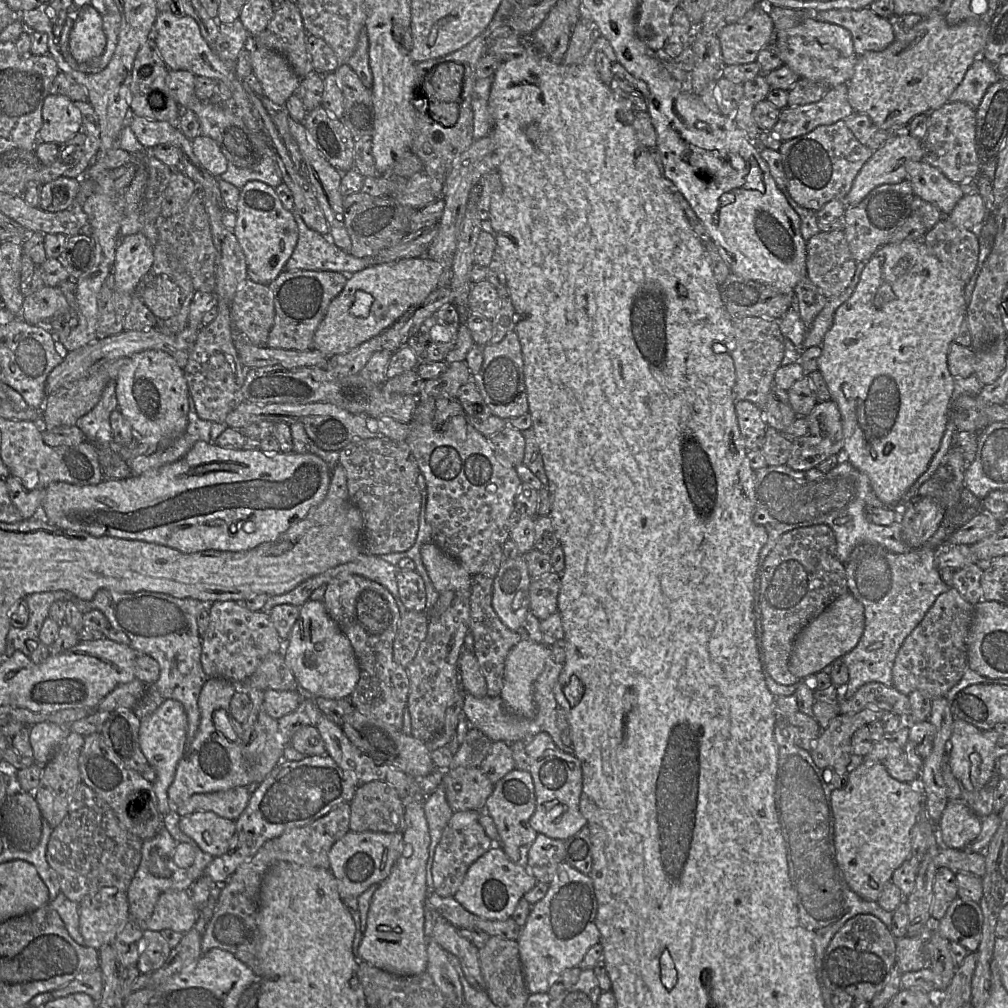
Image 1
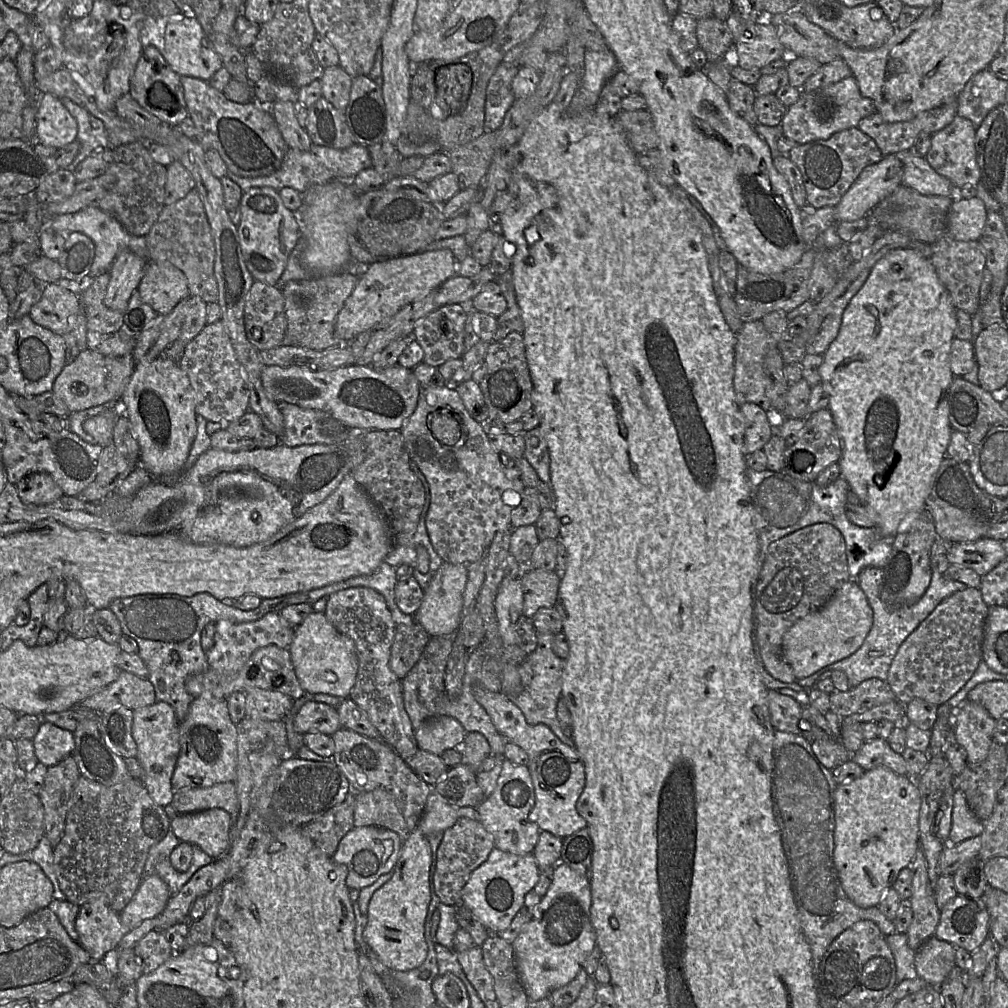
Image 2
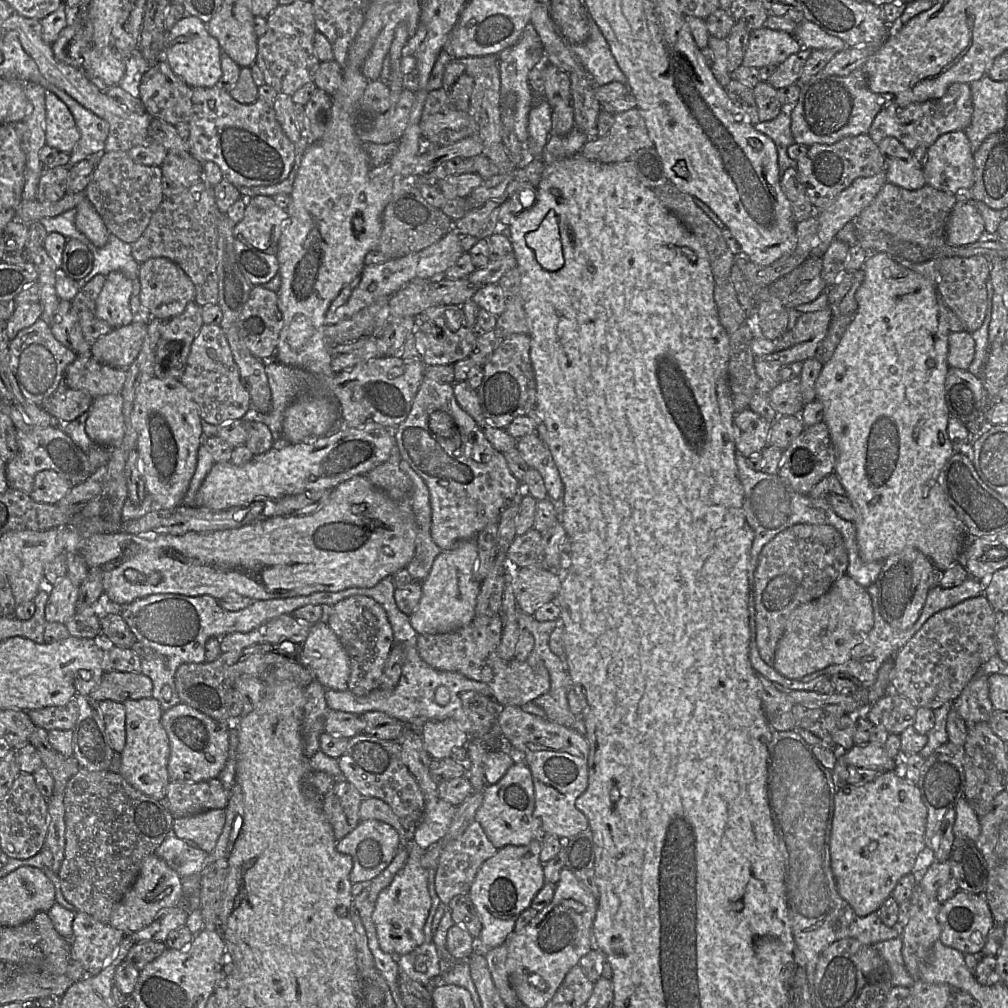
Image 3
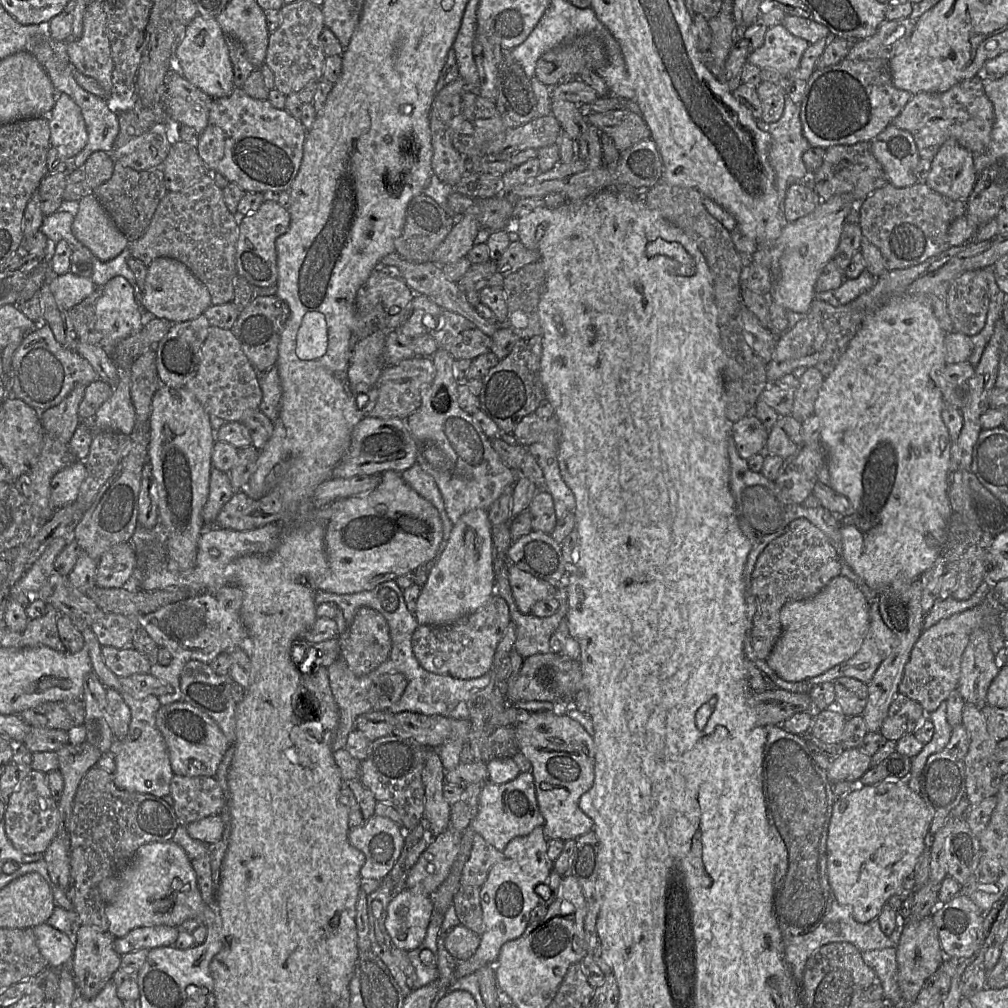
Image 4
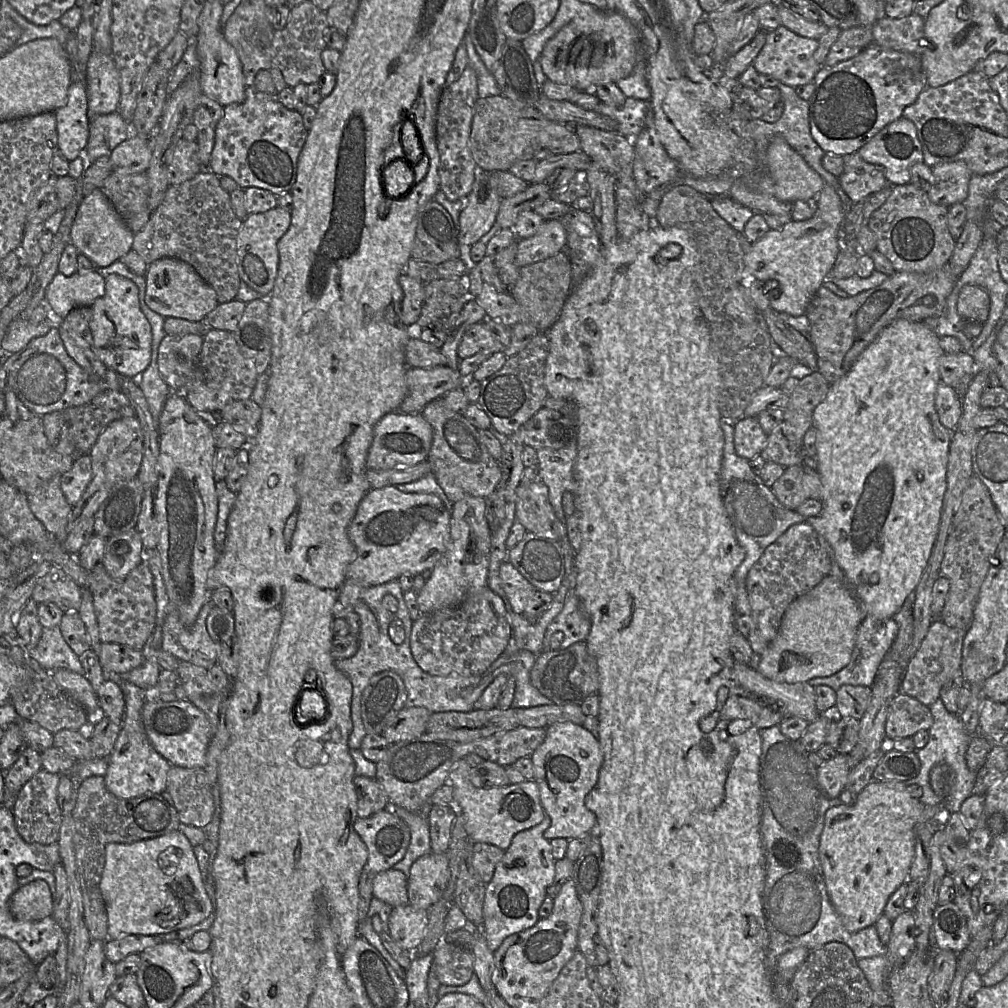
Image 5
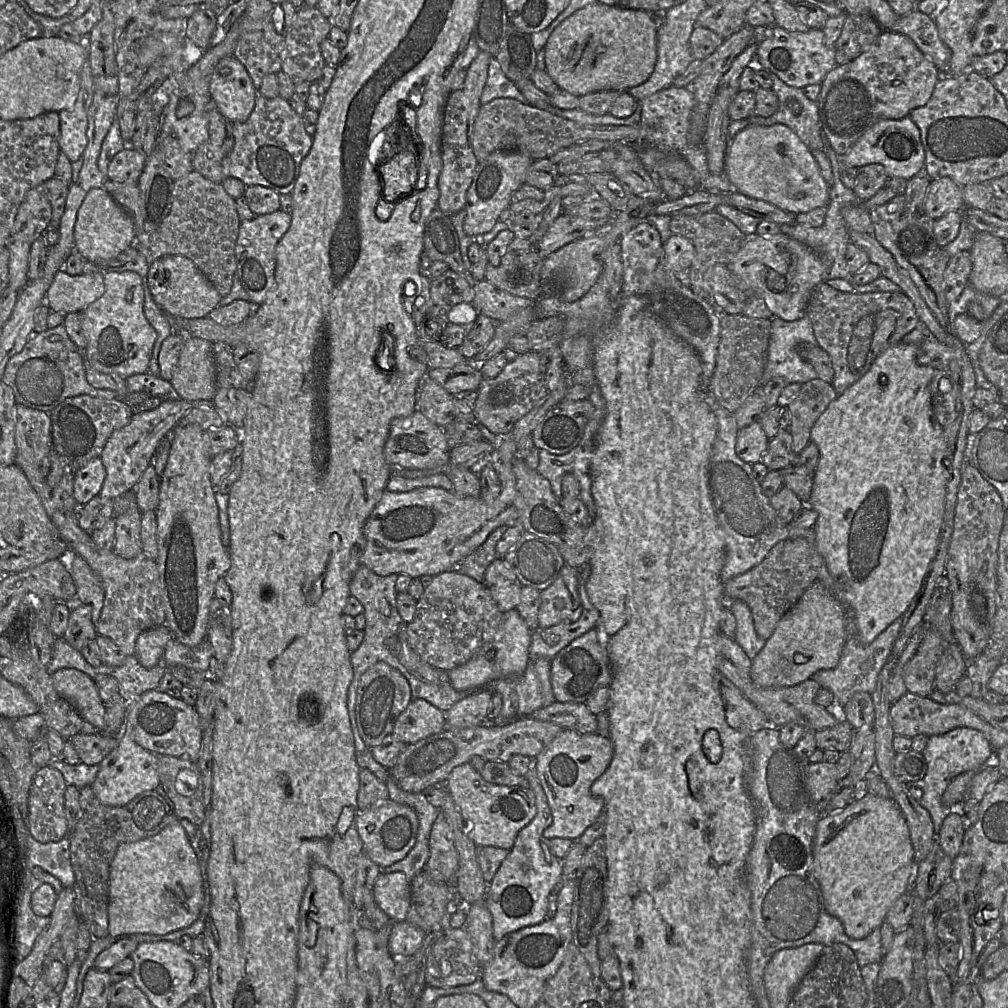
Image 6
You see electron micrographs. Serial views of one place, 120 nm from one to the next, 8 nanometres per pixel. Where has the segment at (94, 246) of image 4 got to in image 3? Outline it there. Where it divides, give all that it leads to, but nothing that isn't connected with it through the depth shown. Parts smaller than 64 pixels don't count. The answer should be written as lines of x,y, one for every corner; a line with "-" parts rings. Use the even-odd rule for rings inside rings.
85,198
76,206
76,209
76,228
95,246
103,247
109,239
110,232
92,203

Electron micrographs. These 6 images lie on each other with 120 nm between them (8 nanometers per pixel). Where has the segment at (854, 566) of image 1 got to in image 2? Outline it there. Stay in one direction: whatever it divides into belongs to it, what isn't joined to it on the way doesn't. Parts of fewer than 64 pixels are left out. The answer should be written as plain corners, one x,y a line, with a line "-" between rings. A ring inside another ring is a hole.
932,548
930,564
932,569
931,581
923,596
915,603
899,608
889,608
880,598
884,582
884,568
867,567
859,573
857,578
852,578
856,579
868,599
873,610
873,624
860,648
849,657
823,668
825,672
820,675
820,679
830,677
830,671
840,670
847,675
851,688
871,678
887,680
890,666
905,639
917,629
920,623
927,618
940,602
953,593
967,588
965,584
945,576
944,573
950,563
944,554
932,555

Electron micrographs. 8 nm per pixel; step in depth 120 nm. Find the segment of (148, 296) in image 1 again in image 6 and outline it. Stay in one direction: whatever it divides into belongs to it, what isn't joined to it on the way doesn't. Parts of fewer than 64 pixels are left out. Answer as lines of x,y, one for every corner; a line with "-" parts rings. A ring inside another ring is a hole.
166,255
149,266
148,286
155,303
168,315
180,318
205,318
219,304
221,295
195,263
182,255

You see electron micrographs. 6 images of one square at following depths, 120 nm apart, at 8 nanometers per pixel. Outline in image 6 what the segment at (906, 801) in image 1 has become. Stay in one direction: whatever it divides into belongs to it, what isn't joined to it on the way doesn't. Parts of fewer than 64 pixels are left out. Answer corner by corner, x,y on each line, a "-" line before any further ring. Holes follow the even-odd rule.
859,792
857,799
835,813
822,814
816,826
813,871
820,883
827,912
843,923
850,938
860,940
880,929
894,902
913,889
914,849
906,819
894,799
867,792

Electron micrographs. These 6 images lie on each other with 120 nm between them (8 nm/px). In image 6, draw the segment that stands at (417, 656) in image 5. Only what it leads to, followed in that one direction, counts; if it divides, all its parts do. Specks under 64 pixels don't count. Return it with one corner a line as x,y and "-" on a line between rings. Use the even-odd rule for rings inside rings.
448,570
433,576
417,600
414,618
407,625
408,641
424,662
449,671
466,663
484,644
494,639
502,617
503,613
484,584

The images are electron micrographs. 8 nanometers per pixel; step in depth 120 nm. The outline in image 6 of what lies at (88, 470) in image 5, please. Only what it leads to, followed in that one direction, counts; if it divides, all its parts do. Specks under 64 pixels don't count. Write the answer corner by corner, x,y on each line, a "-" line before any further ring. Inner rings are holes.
99,457
92,458
73,474
73,496
79,505
85,505
102,489
106,469

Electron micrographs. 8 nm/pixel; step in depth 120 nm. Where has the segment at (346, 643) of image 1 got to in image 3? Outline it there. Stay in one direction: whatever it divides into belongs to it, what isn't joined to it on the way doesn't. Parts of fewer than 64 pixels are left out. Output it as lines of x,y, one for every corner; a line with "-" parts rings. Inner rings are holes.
319,621
311,625
300,650
299,662
325,689
348,690
349,656
327,623

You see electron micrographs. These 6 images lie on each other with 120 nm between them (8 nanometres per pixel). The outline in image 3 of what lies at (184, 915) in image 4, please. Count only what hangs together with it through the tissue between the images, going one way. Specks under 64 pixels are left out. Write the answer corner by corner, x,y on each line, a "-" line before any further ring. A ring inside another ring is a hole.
150,854
143,860
133,886
113,909
109,924
125,934
139,931
150,925
163,909
177,905
182,899
182,878
162,858

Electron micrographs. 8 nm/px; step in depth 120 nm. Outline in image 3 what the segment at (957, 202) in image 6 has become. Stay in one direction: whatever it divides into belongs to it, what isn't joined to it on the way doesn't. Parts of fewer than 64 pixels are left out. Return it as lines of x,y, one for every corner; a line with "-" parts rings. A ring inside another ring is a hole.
965,131
945,133
928,148
928,160
923,167
926,184
940,191
956,194
960,189
971,189
974,184
974,152

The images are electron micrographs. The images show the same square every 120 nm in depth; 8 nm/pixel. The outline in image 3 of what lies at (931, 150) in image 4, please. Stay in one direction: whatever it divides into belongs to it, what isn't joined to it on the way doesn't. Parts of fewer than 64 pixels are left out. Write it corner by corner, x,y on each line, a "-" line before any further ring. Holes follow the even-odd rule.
954,83
948,87
945,95
938,99
911,103
907,106
890,104
876,115
868,134
877,145
886,137
894,137
912,152
921,145
929,148
939,136
945,133
965,131
971,123
972,115
973,102
970,85

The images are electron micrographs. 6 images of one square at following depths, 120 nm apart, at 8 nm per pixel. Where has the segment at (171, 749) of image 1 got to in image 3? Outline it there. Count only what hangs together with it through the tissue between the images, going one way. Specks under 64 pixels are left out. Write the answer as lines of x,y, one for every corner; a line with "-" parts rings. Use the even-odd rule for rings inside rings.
154,697
127,700
123,704
126,709
126,745
121,752
119,774
135,789
160,801
167,797
170,783
170,744
161,721
163,709

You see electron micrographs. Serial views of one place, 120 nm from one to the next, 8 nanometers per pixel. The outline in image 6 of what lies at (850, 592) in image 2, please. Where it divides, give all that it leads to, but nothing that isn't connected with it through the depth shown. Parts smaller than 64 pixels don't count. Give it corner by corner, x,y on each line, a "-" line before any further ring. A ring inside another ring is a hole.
816,579
781,618
762,650
751,660
751,678
763,688
800,684
819,670
835,668
850,635
856,635
851,612

